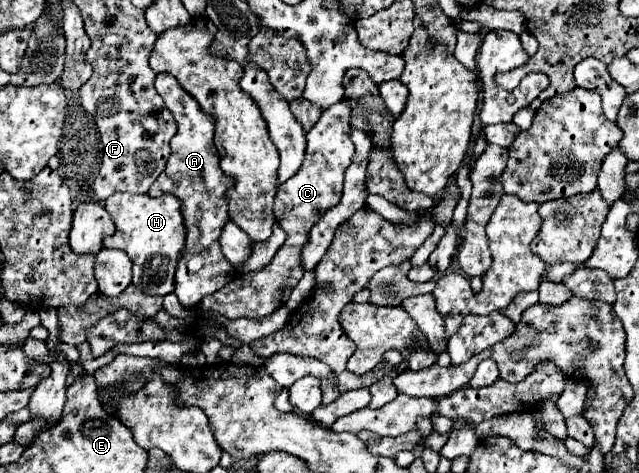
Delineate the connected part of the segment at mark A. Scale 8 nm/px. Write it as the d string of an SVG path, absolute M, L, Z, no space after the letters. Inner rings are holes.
M157 73L155 89L163 97L165 107L173 113L177 123L177 133L171 139L171 155L167 159L165 171L159 179L149 187L151 197L159 197L165 193L173 193L183 203L183 221L187 227L187 239L183 247L183 255L177 263L175 273L175 295L183 307L195 307L205 295L219 291L235 277L235 267L225 259L219 247L221 227L227 223L227 199L225 191L233 185L227 175L223 175L219 167L217 149L213 145L215 119L207 115L191 95L179 87L179 81L173 75Z

